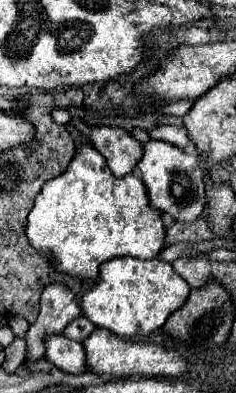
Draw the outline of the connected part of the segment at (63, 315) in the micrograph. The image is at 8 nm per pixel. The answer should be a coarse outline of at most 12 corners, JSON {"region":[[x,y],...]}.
{"region":[[63,283],[43,287],[39,317],[25,335],[29,359],[45,355],[43,337],[63,333],[81,313]]}

